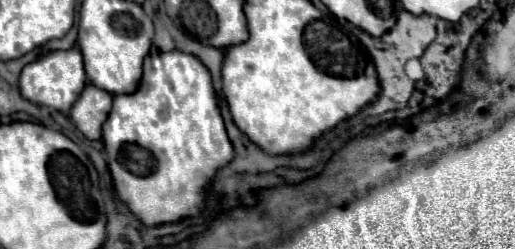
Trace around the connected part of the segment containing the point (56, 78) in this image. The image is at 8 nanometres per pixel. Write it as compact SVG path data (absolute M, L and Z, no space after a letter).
M72 47L68 51L52 51L46 57L28 63L20 75L20 93L24 99L36 105L52 107L64 115L70 113L70 107L74 105L74 101L78 99L84 87L86 87L86 73L78 47Z

